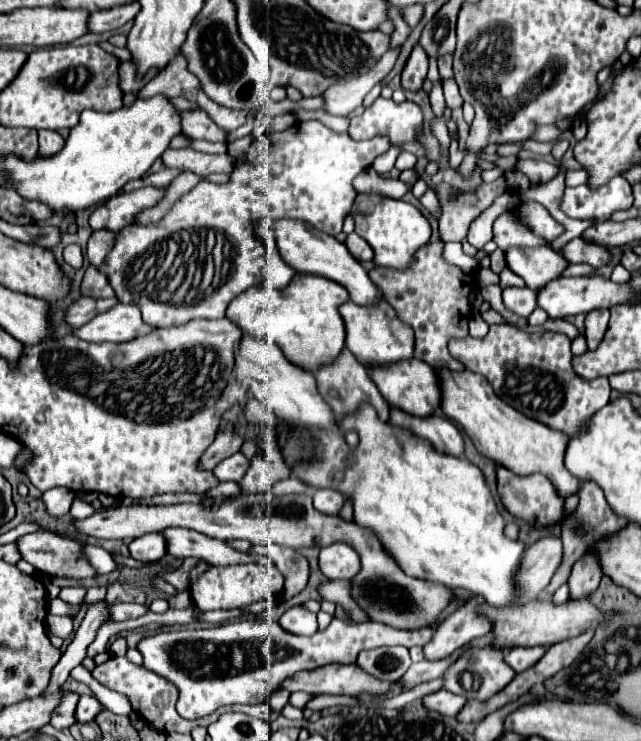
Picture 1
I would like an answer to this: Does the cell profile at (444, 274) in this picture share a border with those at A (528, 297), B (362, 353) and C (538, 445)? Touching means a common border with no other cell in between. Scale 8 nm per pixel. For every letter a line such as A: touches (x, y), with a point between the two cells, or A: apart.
A: apart
B: touches (405, 322)
C: touches (449, 368)

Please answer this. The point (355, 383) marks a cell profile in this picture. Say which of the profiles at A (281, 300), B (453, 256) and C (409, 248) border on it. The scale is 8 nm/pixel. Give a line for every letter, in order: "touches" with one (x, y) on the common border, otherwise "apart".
A: touches (331, 361)
B: apart
C: apart

